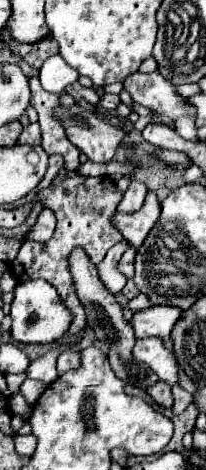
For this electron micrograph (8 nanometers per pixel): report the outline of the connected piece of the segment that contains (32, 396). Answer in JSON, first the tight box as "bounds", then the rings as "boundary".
{"bounds":[21,379,45,403],"boundary":[[[25,379],[23,385],[21,385],[21,395],[29,401],[29,403],[35,403],[39,399],[39,395],[43,393],[45,385],[39,383],[39,381],[33,381],[33,379]]]}

